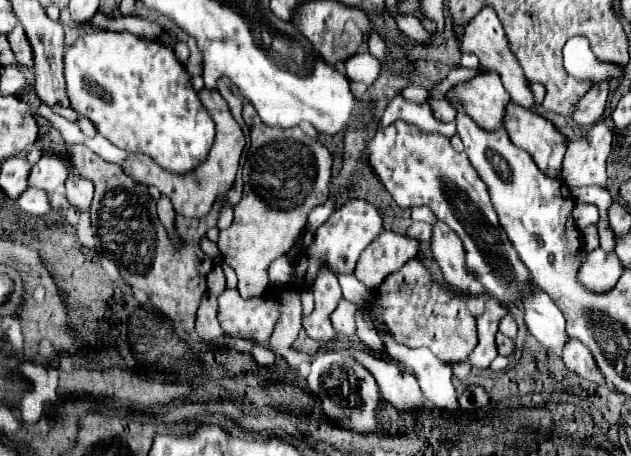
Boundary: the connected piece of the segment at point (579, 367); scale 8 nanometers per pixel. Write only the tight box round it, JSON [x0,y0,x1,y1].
[561,339,605,383]

